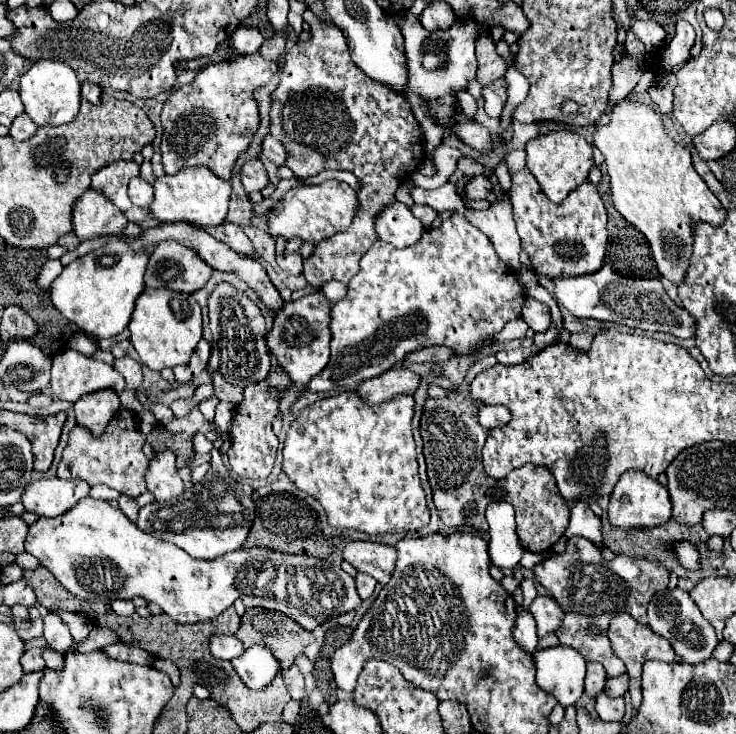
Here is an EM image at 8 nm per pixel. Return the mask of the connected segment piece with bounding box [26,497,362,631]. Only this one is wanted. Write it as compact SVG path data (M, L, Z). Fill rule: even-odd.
M84 497L78 501L72 511L46 519L40 517L34 525L30 525L30 533L26 539L26 551L34 555L40 565L44 565L70 593L84 601L106 601L112 599L132 599L144 597L164 609L178 623L198 623L210 621L226 611L236 599L242 599L246 607L262 607L268 611L278 611L292 617L306 631L322 625L324 621L338 617L342 613L354 611L362 599L354 587L354 577L350 577L342 567L334 567L328 559L316 559L306 555L284 555L272 549L240 549L236 553L228 553L224 557L202 561L190 557L184 549L160 541L150 533L144 533L132 523L120 509L108 505L108 501L96 501L92 497ZM322 589L328 589L328 609L320 603Z

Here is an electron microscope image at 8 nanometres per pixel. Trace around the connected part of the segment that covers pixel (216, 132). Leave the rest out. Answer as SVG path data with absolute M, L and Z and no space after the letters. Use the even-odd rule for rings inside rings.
M260 53L238 55L234 61L222 61L198 71L192 83L176 89L162 109L162 163L166 173L178 173L180 167L208 165L218 177L230 179L236 159L248 149L258 131L260 115L254 91L268 83L278 71L278 61L268 61Z

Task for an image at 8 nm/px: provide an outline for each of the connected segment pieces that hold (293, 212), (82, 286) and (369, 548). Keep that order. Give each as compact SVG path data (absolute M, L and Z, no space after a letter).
M332 179L320 185L298 185L292 187L282 197L282 201L274 203L272 211L268 213L268 225L274 239L278 235L286 237L288 241L294 237L302 237L306 243L318 245L324 237L332 237L336 233L346 231L352 224L357 209L358 199L355 190L346 183Z
M108 241L104 247L72 261L54 279L50 299L54 307L82 331L94 339L108 339L120 335L130 323L134 303L144 291L144 271L150 253L146 249L132 249L122 241Z
M350 541L344 547L344 559L354 565L356 571L368 573L378 583L386 585L394 573L396 549L372 541Z

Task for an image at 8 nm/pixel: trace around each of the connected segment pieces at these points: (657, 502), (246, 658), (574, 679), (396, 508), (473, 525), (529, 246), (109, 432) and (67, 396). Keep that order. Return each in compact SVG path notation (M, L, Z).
M630 469L620 477L616 489L612 491L610 505L608 505L610 523L616 527L656 527L666 523L670 515L670 497L668 489L660 485L656 479L648 477L644 471Z
M254 645L246 649L240 657L232 659L236 673L240 675L242 683L252 689L260 691L272 683L272 679L282 671L278 659L272 655L268 647Z
M548 647L538 649L534 655L538 667L536 683L552 693L562 707L574 705L584 693L586 659L572 647Z
M344 391L340 395L320 399L304 407L288 429L284 443L284 473L294 481L296 487L304 489L324 505L332 527L358 529L368 535L418 531L430 523L430 513L418 479L418 463L410 423L412 415L412 395L400 395L374 407L366 405L356 391Z
M452 391L442 399L426 399L420 419L420 433L424 441L424 457L428 465L428 481L432 499L440 519L446 527L468 527L480 533L486 531L486 505L492 501L506 501L516 509L516 533L524 549L532 553L546 553L564 535L570 519L570 509L560 497L554 475L540 465L514 469L504 479L492 479L482 469L480 447L486 441L488 429L478 423L478 403Z
M528 169L512 175L510 201L514 205L514 221L522 237L522 249L528 251L534 269L542 277L578 277L596 273L602 267L608 231L606 209L596 191L596 185L582 183L560 205L552 203L540 189Z
M120 409L116 417L108 423L104 437L90 437L88 429L80 429L76 425L74 431L70 433L70 441L58 465L58 477L60 479L82 479L90 487L104 483L116 489L118 493L136 499L138 495L146 491L144 471L148 467L148 457L142 453L142 443L144 443L144 437L138 433L136 415L126 409Z
M66 349L64 353L58 353L54 357L50 387L52 387L52 393L56 397L60 397L64 401L70 401L70 403L76 403L82 395L104 391L104 389L112 389L116 395L122 395L122 391L126 389L126 381L110 363L104 363L104 361L94 359L94 357L80 355L78 351Z

